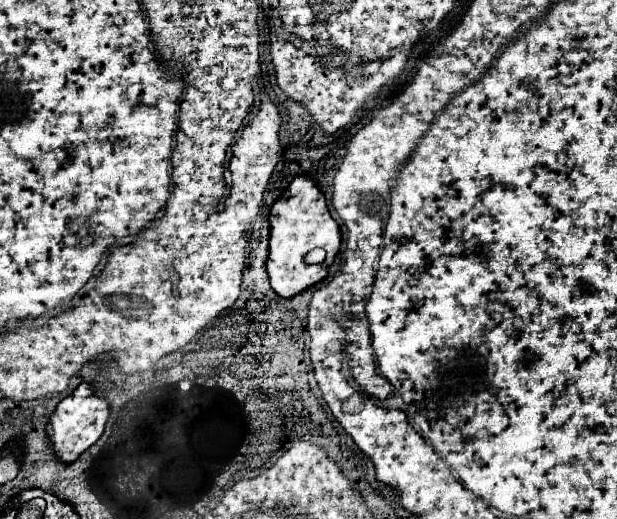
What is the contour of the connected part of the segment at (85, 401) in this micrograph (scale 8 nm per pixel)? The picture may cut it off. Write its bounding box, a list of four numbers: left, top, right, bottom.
[46,383,110,463]

